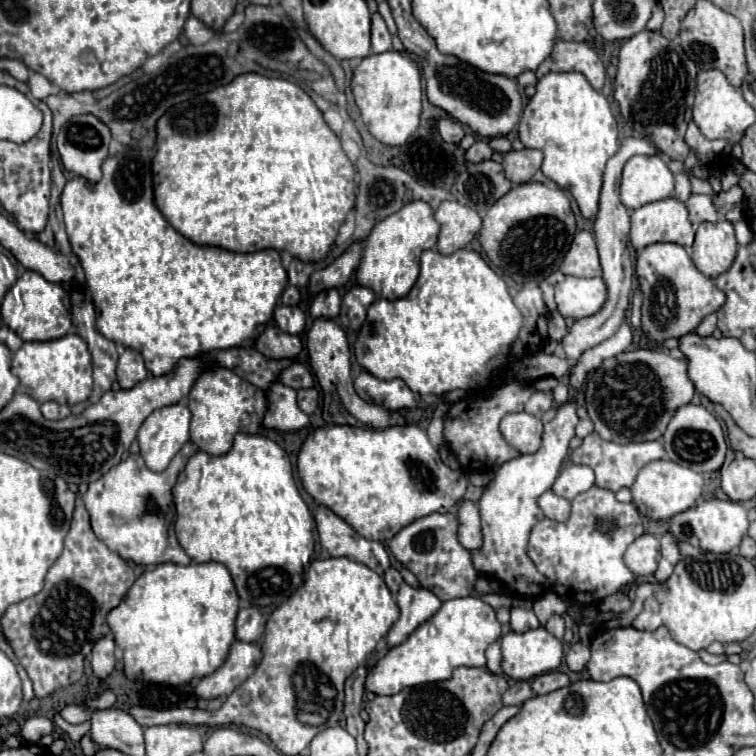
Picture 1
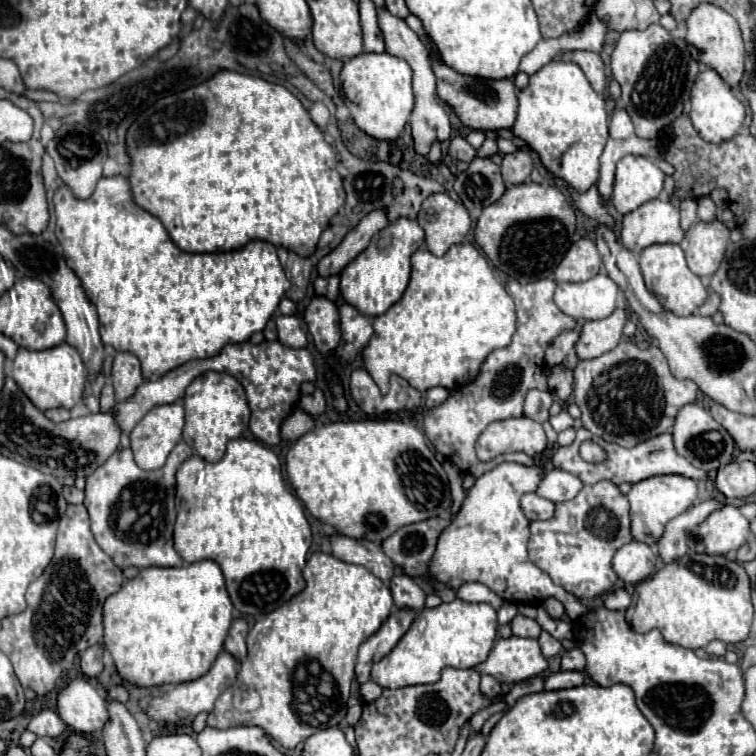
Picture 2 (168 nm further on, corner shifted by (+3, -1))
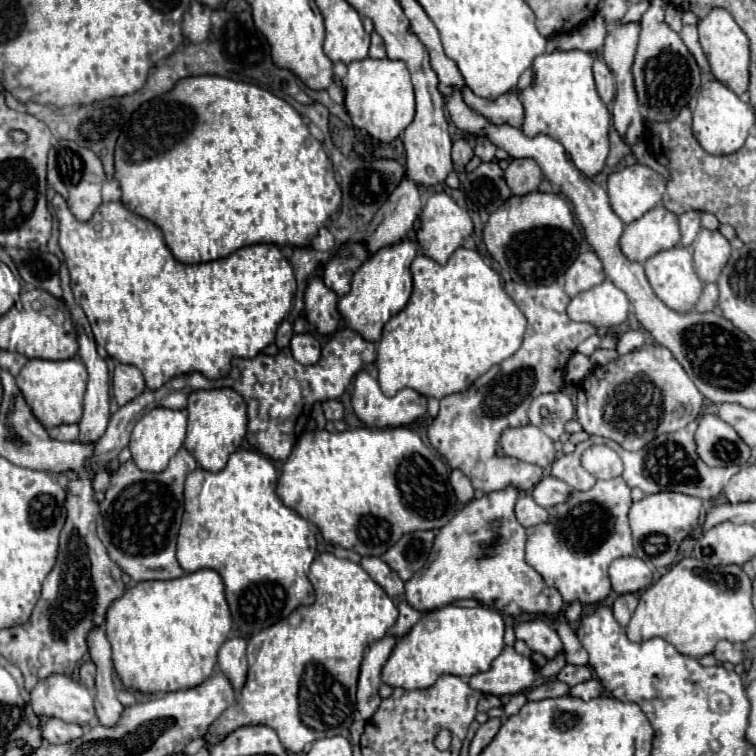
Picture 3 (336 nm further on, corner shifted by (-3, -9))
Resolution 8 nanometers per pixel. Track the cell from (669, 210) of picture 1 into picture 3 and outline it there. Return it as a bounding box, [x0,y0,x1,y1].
[619,205,679,263]

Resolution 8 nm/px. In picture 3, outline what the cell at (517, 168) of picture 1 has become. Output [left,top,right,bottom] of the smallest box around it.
[505,159,543,195]

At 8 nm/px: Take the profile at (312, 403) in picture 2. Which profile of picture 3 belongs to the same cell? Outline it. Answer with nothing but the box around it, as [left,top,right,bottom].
[323,401,343,421]

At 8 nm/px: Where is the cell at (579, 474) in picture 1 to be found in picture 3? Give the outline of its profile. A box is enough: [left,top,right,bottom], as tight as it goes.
[533,477,569,509]

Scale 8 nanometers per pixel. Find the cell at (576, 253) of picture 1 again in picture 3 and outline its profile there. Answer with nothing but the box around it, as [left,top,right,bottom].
[565,251,605,297]

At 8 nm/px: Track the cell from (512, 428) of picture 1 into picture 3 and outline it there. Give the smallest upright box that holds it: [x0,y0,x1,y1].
[501,425,555,467]

